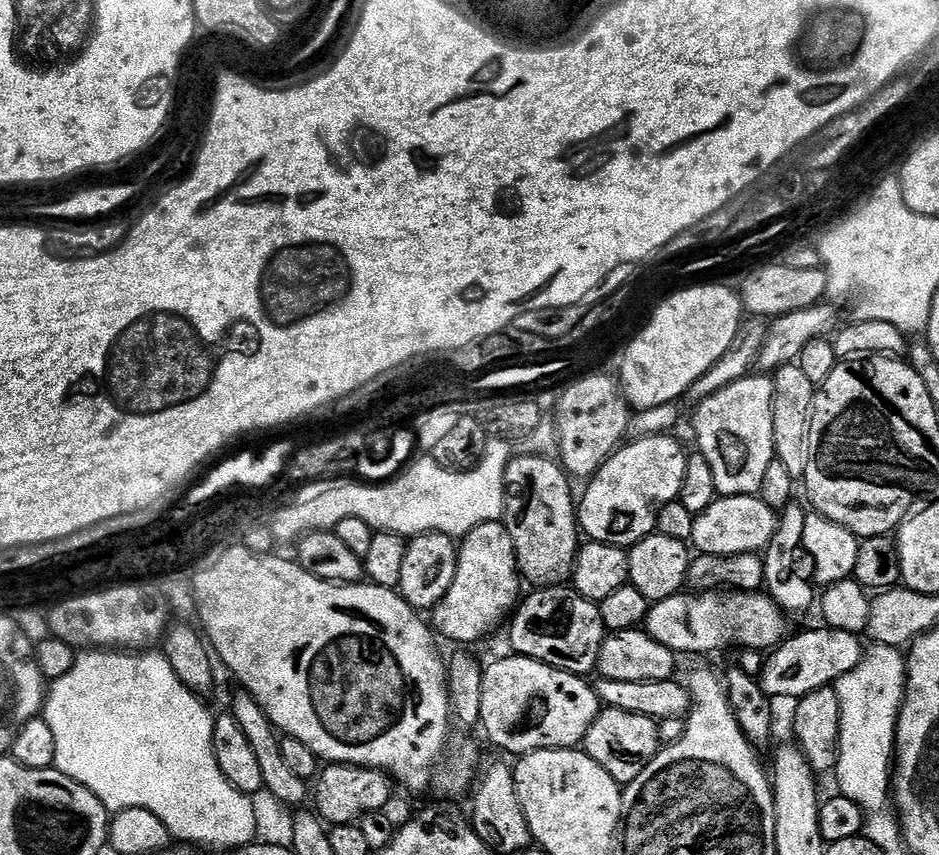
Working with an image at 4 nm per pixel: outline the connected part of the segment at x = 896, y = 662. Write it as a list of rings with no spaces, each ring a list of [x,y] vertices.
[[[873,643],[872,649],[865,651],[860,657],[860,661],[852,670],[846,674],[842,674],[835,682],[835,690],[838,694],[838,702],[840,703],[840,746],[836,753],[836,766],[834,769],[834,777],[836,776],[836,784],[839,795],[845,796],[853,800],[856,805],[863,810],[866,820],[866,832],[869,837],[880,838],[880,835],[892,836],[897,835],[898,820],[894,815],[893,809],[890,807],[890,775],[894,770],[894,747],[896,745],[896,718],[900,714],[900,705],[904,702],[904,682],[908,678],[908,669],[906,667],[906,656],[899,648],[891,648],[885,644]]]

